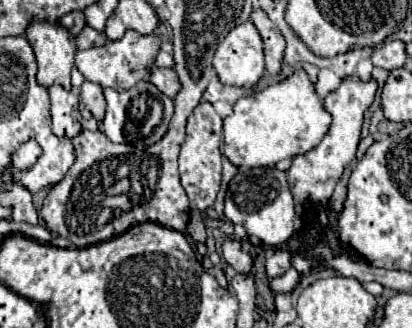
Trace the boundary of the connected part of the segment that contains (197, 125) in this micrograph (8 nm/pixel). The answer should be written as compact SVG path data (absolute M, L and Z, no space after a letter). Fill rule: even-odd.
M202 101L198 107L194 107L192 115L188 117L186 123L186 141L182 145L180 151L180 181L182 187L190 199L190 209L202 209L202 216L206 227L218 228L219 223L226 223L222 220L212 220L205 216L204 209L214 205L216 201L216 193L220 189L220 177L222 177L222 155L220 155L220 141L222 141L222 117L216 113L216 109L212 107L212 103Z

